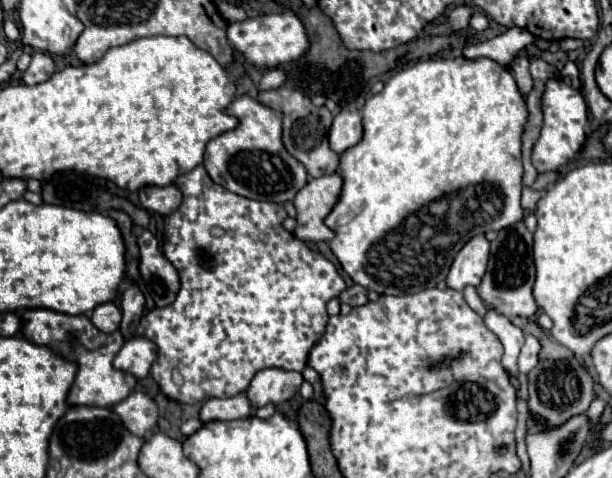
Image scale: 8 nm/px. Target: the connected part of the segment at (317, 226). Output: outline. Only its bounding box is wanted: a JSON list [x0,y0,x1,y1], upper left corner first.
[295,173,343,241]

